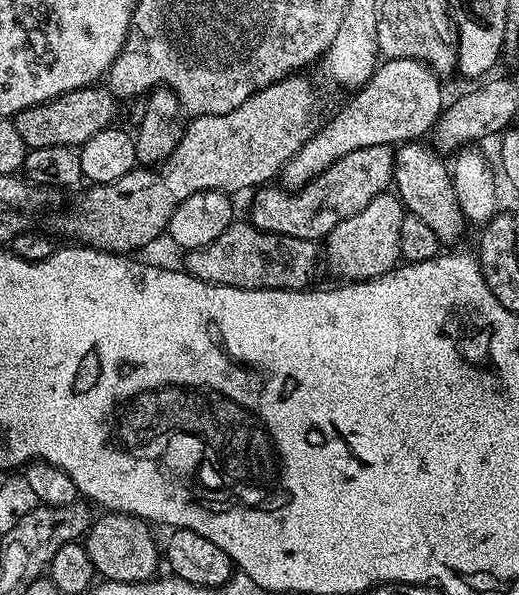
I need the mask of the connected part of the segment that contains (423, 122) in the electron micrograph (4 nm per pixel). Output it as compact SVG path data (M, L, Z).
M417 59L385 60L365 86L359 88L348 109L340 110L326 125L321 124L285 164L281 173L281 184L287 190L297 190L310 183L328 165L356 149L370 148L372 145L401 145L423 138L436 124L442 112L442 93L439 78L424 63Z

